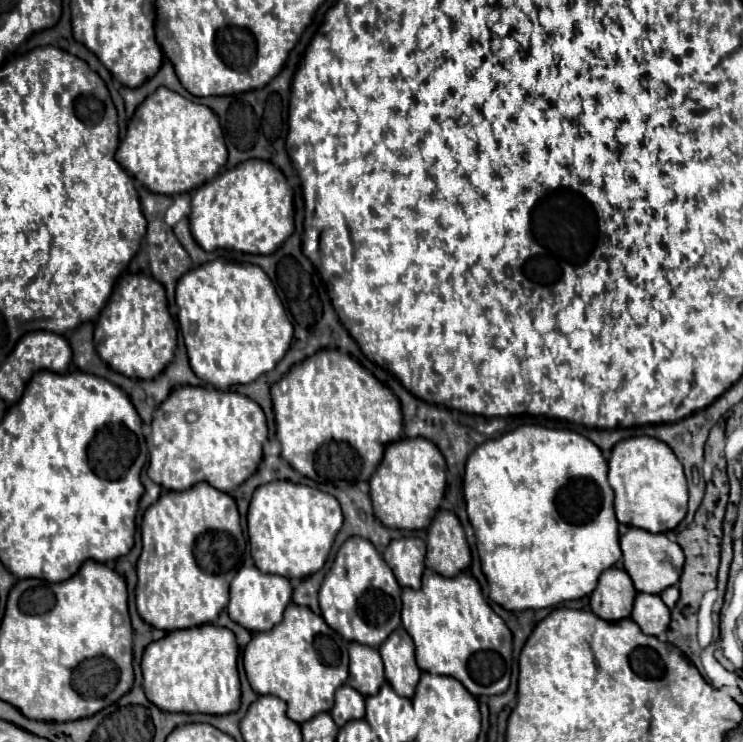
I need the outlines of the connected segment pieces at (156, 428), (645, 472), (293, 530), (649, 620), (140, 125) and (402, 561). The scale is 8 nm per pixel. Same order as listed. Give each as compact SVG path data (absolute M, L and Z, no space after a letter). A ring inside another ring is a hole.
M179 386L167 396L167 400L159 406L159 410L153 416L151 434L147 438L149 446L147 476L167 490L189 490L197 482L209 482L217 490L231 492L257 470L263 456L265 440L267 440L265 414L261 406L253 402L249 396L209 386ZM191 413L196 415L194 419L190 419Z
M649 436L627 438L615 444L609 458L609 484L615 492L615 514L621 524L649 532L669 532L687 514L687 480L673 450Z
M273 480L253 492L247 532L255 566L261 572L287 578L305 578L323 568L335 534L343 524L343 512L335 496L289 480Z
M637 594L631 618L639 624L639 628L649 636L659 636L667 630L671 614L659 596L653 594Z
M157 88L135 110L127 136L117 150L117 162L151 192L183 194L211 180L227 162L225 138L215 112L169 88Z
M421 538L391 540L383 550L383 558L389 568L393 568L393 574L401 586L421 586L421 574L425 568L425 542Z

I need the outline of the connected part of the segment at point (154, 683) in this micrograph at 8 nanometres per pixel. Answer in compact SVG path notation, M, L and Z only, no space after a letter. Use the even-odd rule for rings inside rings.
M215 624L173 630L145 648L141 670L143 690L163 712L229 714L239 708L241 686L237 674L239 646L235 634Z

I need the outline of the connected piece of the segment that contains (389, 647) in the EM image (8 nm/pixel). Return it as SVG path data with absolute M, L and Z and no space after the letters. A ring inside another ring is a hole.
M395 628L395 632L379 646L379 652L385 664L385 678L391 684L391 688L399 696L411 698L415 694L421 670L415 662L413 640L409 640L405 628Z

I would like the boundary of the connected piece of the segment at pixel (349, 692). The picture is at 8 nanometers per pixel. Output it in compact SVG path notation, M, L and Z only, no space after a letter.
M343 684L337 690L335 704L331 708L331 716L333 716L337 726L343 726L349 720L363 718L365 716L365 698L349 684Z

